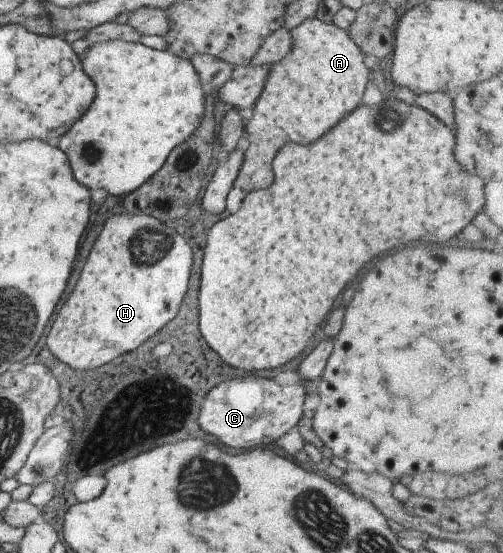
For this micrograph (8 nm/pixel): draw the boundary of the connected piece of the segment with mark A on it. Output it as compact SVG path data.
M305 19L288 33L291 41L289 52L281 60L268 66L262 92L252 106L250 119L243 126L248 144L232 184L243 192L267 188L271 184L271 158L281 148L281 144L289 140L297 144L307 144L319 138L359 104L365 85L371 81L368 77L369 70L363 65L362 50L349 38L346 31L332 22Z

